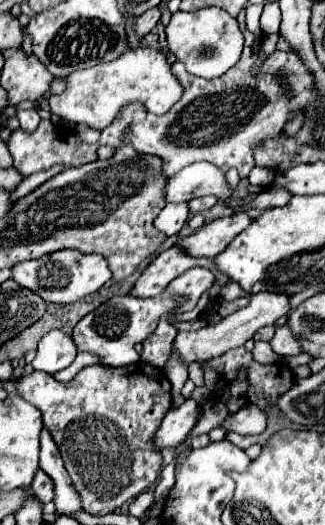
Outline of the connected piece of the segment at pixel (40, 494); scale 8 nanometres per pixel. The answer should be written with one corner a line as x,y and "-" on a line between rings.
37,471
35,479
31,483
31,493
41,505
53,501
53,485
51,485
51,479
47,475
43,475
43,471

